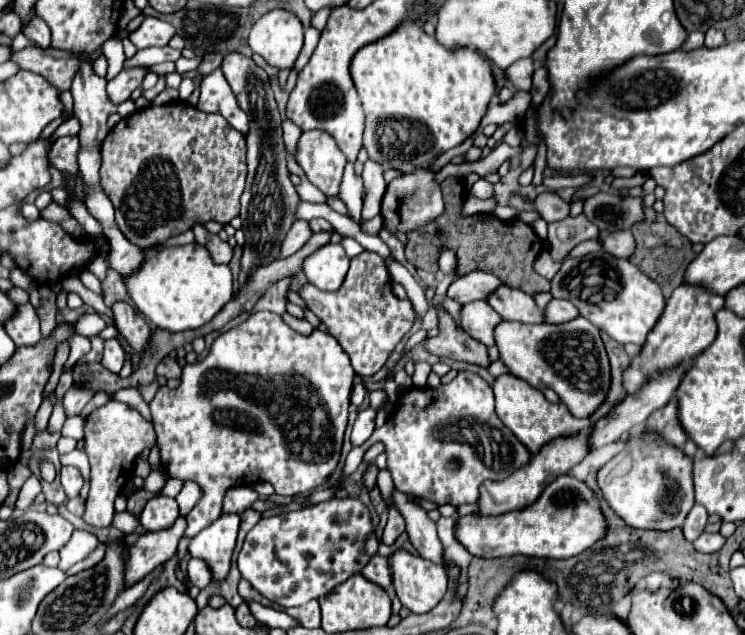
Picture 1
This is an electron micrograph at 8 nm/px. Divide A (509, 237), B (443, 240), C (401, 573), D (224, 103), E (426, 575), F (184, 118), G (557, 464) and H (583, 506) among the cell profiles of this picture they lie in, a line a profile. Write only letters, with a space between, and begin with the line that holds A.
A B
C E
D
F
G
H

